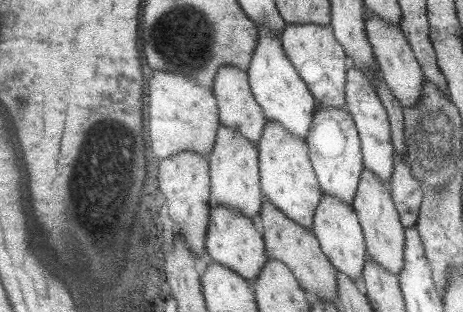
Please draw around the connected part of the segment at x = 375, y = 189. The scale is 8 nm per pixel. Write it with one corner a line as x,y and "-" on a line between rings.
364,168
351,205
362,226
367,256
392,274
400,274
404,266
405,226
400,222
389,184
382,182
372,170

